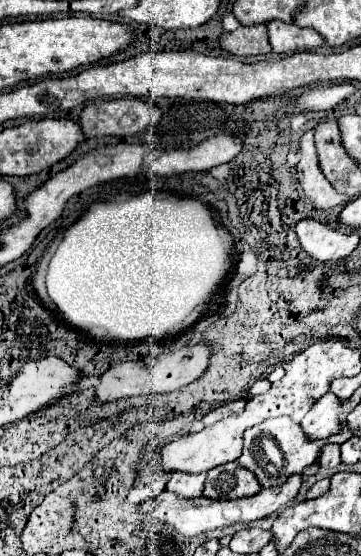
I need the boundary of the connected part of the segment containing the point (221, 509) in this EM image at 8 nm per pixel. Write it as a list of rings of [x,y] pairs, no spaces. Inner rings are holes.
[[[296,474],[296,476],[290,476],[288,482],[278,490],[266,488],[250,498],[238,498],[238,500],[210,500],[204,496],[188,500],[188,498],[176,496],[174,492],[164,490],[158,498],[142,502],[140,508],[182,536],[198,536],[202,532],[216,530],[222,526],[230,526],[230,524],[238,524],[238,522],[254,522],[254,520],[266,518],[266,516],[278,512],[280,508],[284,508],[288,502],[292,502],[296,492],[300,490],[300,486],[302,486],[302,476]]]

